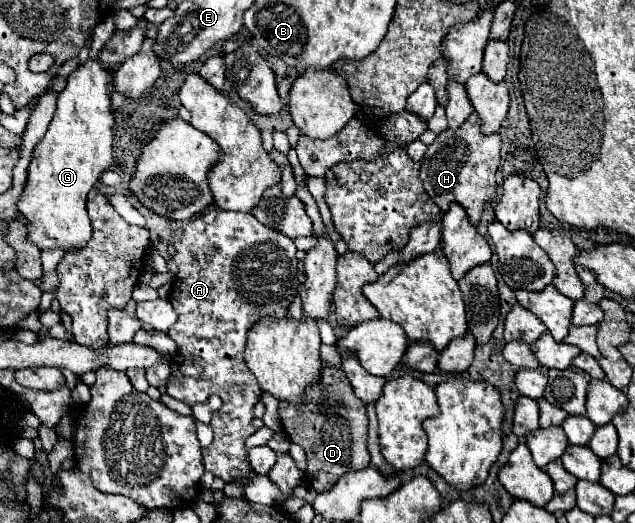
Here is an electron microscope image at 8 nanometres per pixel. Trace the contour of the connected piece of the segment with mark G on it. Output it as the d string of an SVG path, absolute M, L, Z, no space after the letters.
M88 59L86 63L78 65L76 71L68 75L64 91L58 95L58 107L54 119L36 145L30 167L28 167L28 183L18 201L20 213L28 219L28 239L36 243L40 249L80 249L92 235L92 225L86 213L86 197L100 175L112 165L112 127L114 127L114 111L110 101L110 87L114 79L114 69L104 69L100 59Z

